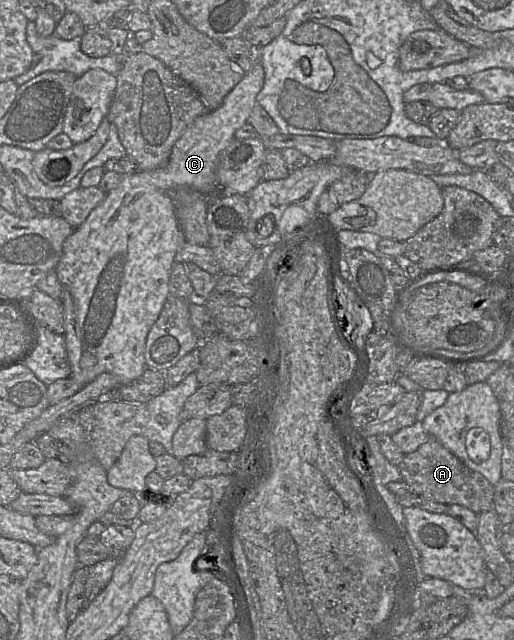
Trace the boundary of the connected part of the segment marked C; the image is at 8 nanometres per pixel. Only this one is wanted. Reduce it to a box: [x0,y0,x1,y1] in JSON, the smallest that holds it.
[54,60,264,385]

